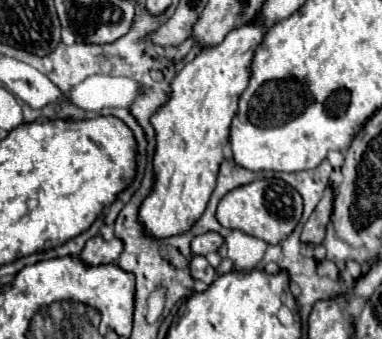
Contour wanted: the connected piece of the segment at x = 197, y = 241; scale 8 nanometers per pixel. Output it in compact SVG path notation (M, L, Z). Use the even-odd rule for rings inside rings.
M206 232L206 234L200 234L200 236L194 236L192 238L192 254L198 254L198 256L206 256L210 252L216 252L222 244L222 236L216 234L216 232Z

